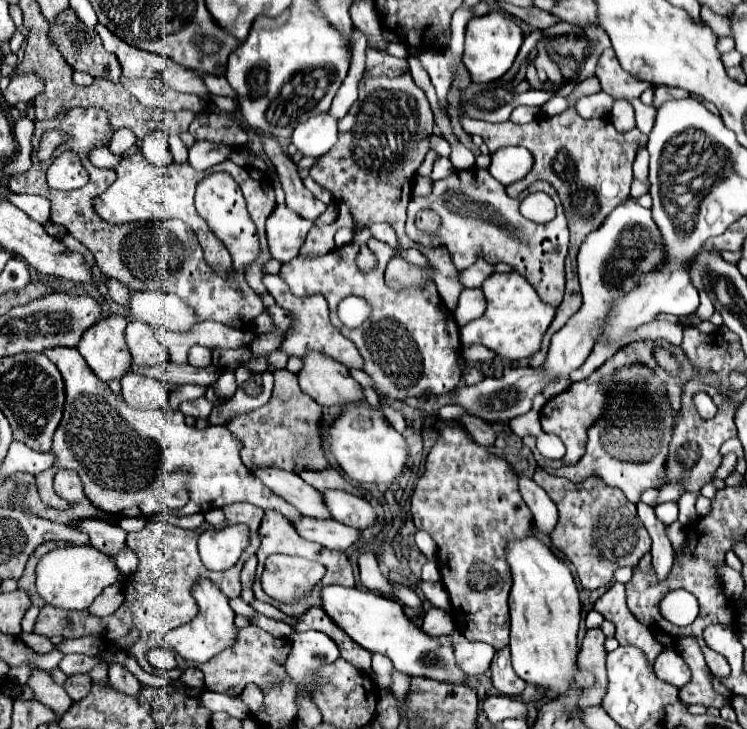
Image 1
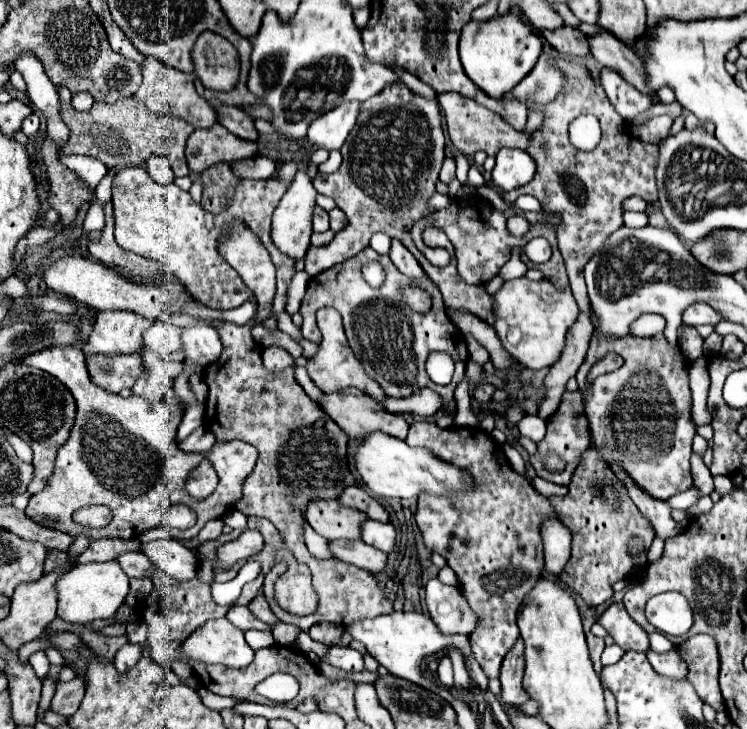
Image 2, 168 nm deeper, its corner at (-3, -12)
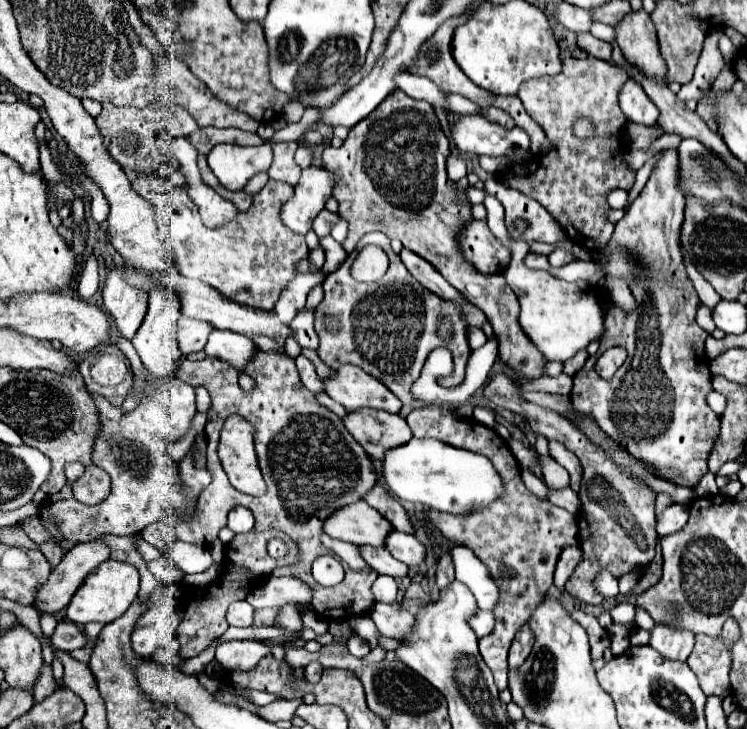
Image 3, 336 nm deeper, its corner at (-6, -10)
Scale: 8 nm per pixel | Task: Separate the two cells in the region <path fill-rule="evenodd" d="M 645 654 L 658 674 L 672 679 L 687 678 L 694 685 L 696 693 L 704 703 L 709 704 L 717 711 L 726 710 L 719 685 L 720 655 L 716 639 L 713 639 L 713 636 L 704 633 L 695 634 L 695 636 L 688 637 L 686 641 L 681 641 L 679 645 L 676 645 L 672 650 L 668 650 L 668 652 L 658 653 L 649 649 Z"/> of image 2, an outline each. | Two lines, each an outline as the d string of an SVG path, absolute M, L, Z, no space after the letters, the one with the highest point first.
M704 633L695 634L676 647L686 662L687 679L694 685L698 696L714 710L726 710L719 685L721 662L716 639Z
M677 647L668 650L668 652L658 653L649 649L645 654L650 661L654 670L661 676L670 677L672 679L687 678L688 668L683 657L677 652Z

